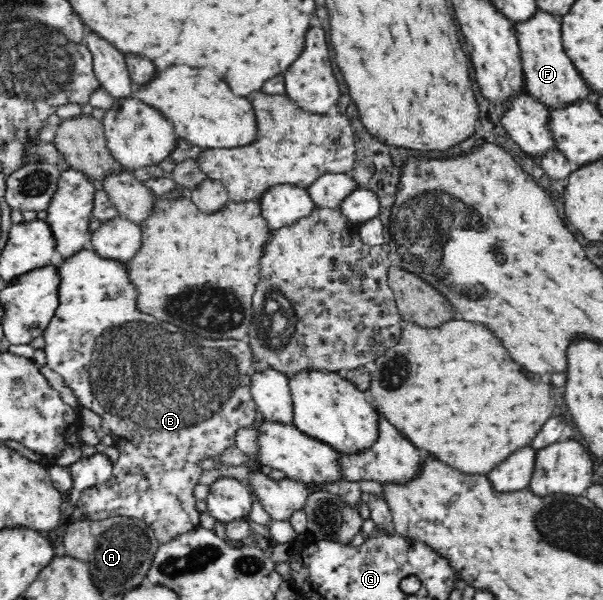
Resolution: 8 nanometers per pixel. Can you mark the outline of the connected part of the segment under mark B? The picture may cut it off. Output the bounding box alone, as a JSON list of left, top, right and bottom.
[44,248,263,544]

